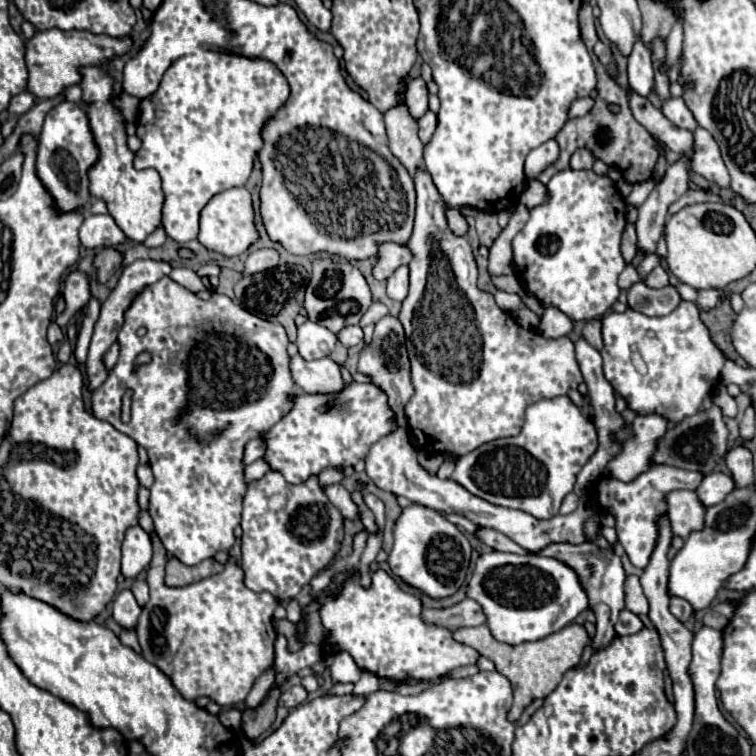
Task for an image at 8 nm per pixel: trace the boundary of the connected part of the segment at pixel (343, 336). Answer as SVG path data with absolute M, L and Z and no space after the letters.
M346 326L346 328L342 328L336 336L338 336L338 340L340 340L346 348L352 348L352 346L356 346L356 344L362 342L362 328L360 328L360 326Z

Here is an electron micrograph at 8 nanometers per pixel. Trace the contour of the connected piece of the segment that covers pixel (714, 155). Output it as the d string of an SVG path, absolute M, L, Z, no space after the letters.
M694 134L692 172L718 184L720 188L730 188L730 174L720 156L718 144L710 134Z

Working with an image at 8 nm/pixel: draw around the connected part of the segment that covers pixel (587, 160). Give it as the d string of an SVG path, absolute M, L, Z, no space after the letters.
M576 150L576 154L570 160L570 168L572 170L590 170L594 164L592 154L588 154L588 150Z

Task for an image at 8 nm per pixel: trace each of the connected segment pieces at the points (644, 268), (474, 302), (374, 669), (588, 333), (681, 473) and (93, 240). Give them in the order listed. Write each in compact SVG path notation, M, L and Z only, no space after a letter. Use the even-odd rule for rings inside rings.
M652 253L644 258L644 260L636 267L641 281L645 281L646 276L652 271L655 266L660 264L660 258L656 255L656 253Z
M424 168L416 172L414 184L418 200L414 230L408 242L414 254L410 262L412 298L406 298L402 302L402 310L398 316L406 330L406 348L412 364L410 378L414 386L414 394L404 406L404 414L420 450L442 456L464 456L486 442L516 436L524 424L526 406L544 398L568 394L570 390L578 388L578 384L582 382L582 374L576 364L574 344L570 338L564 336L558 340L550 340L542 334L536 334L536 330L522 328L516 320L512 324L512 316L498 308L494 296L476 286L478 268L472 256L470 242L468 238L456 238L448 230L444 218L446 202L440 198L432 178L428 178L428 172ZM416 264L420 268L418 272L414 270ZM438 298L454 298L454 302L452 306L446 306L438 304Z
M384 570L372 572L370 588L362 588L358 584L358 576L352 576L342 586L340 596L326 598L322 604L320 616L328 630L328 638L322 648L324 652L346 650L362 670L394 682L406 678L430 680L450 672L452 668L476 664L476 650L456 642L450 630L426 626L420 620L420 610L420 600L404 592Z
M600 318L588 320L588 322L584 324L584 330L582 330L582 336L586 338L586 342L588 342L590 346L594 346L596 350L602 350L602 336L600 336L600 330L602 330Z
M652 466L630 482L616 480L612 476L598 478L592 484L590 500L594 502L598 512L608 512L616 518L614 528L618 532L618 540L624 546L630 562L636 568L646 568L650 562L650 556L656 548L656 542L658 542L660 518L668 512L666 496L672 490L696 490L700 486L702 478L704 476L700 472L688 472L688 470L680 470L674 466Z
M88 214L80 226L80 242L86 248L116 248L126 242L126 236L110 214Z

